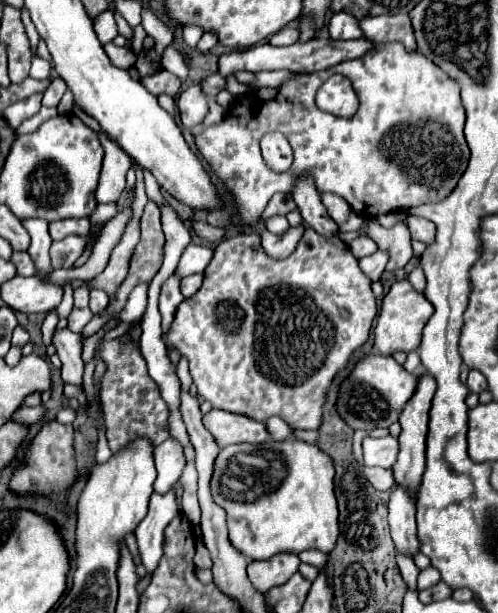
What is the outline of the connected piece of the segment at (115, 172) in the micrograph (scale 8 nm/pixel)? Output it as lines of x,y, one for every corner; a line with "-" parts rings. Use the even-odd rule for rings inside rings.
99,134
99,140
105,148
105,158
103,158
103,170
101,170
99,186
97,186
97,192
95,192
95,200
99,204
117,204
121,194
127,188
125,174
133,166
133,162
105,134

